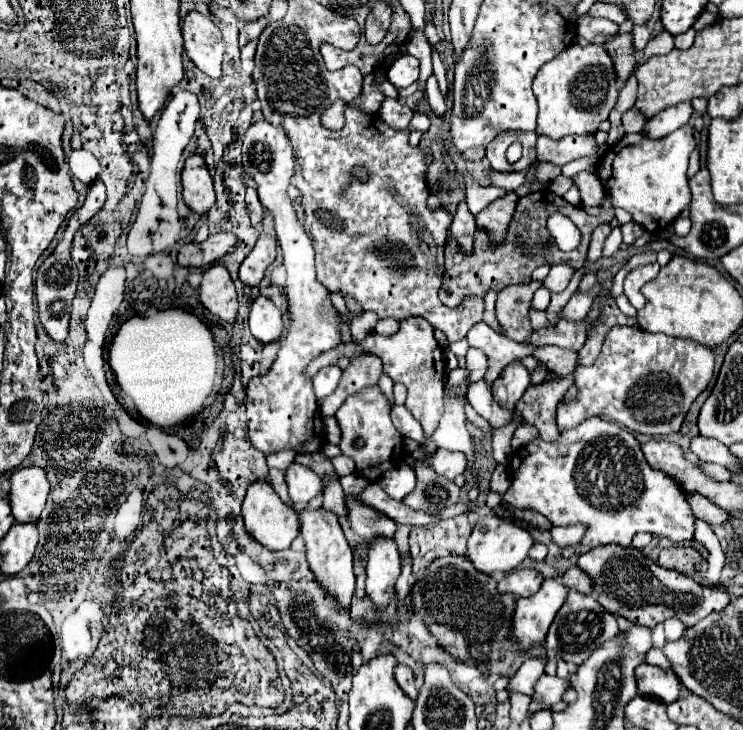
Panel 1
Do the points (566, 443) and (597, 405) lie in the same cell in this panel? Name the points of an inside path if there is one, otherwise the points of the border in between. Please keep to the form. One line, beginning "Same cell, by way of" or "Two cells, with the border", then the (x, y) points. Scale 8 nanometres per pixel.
Two cells, with the border (560, 431), (574, 428), (574, 425), (579, 425), (583, 420), (591, 416), (598, 416), (599, 418), (613, 421), (632, 433)

